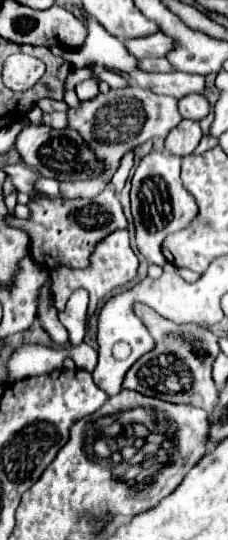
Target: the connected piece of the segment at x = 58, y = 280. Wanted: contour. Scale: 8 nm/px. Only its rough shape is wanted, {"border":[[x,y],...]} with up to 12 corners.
{"border":[[128,231],[100,239],[90,265],[50,271],[50,293],[64,309],[86,289],[90,309],[138,269]]}

